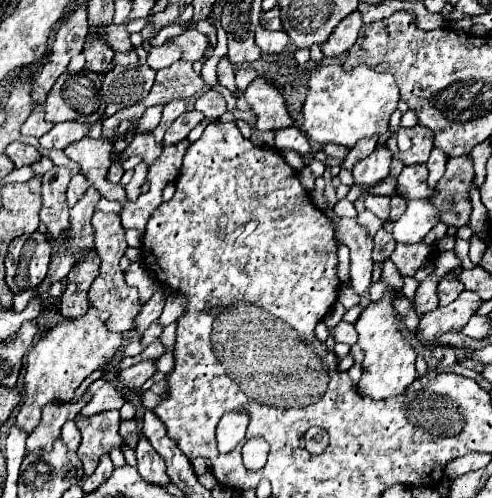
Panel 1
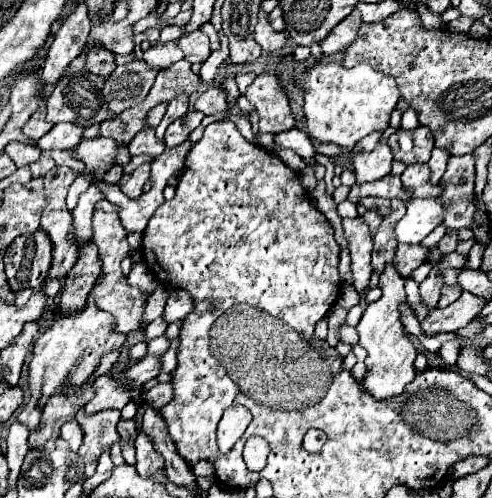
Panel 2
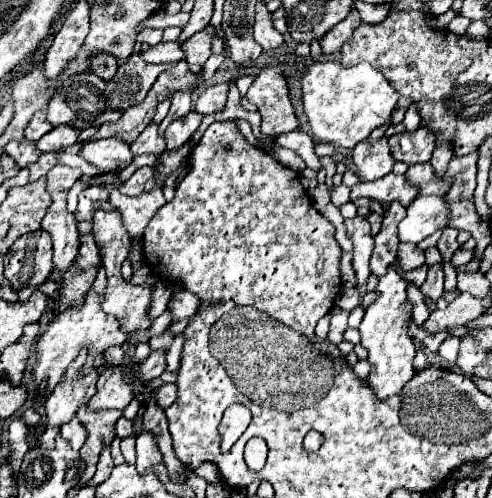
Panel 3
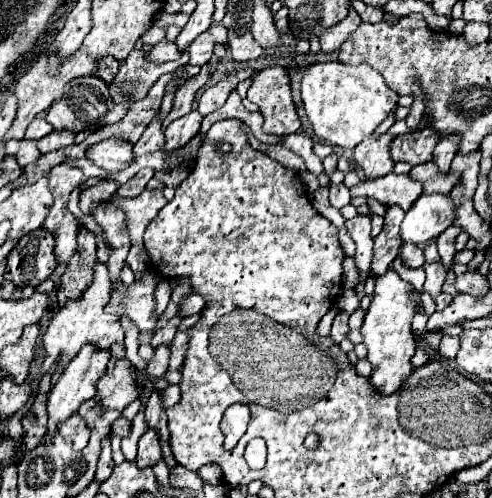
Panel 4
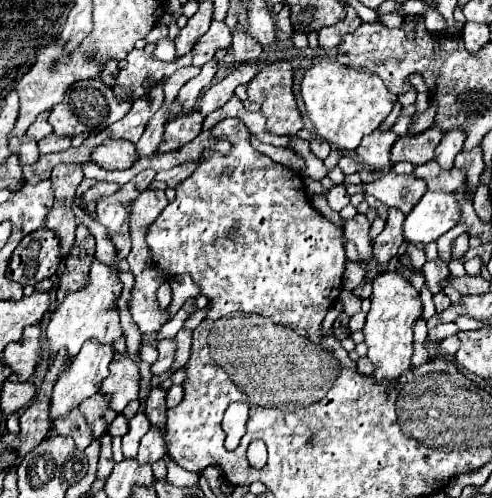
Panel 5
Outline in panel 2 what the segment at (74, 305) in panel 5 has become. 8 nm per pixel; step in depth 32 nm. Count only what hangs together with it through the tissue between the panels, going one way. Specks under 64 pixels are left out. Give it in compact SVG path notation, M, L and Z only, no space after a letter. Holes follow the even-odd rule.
M88 296L88 304L74 314L62 314L34 344L32 362L30 362L30 400L20 412L18 420L26 424L28 430L34 430L40 424L40 408L44 408L44 400L64 384L64 380L76 380L76 384L84 382L100 364L100 358L106 350L120 348L126 340L124 334L116 332L116 322L104 310L100 310L92 296ZM80 360L80 364L78 364Z

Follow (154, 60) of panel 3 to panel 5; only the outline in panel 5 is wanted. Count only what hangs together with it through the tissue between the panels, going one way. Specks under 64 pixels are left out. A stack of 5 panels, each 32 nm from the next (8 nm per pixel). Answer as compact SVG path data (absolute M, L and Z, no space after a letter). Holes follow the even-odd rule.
M160 38L156 42L156 50L154 50L154 58L162 60L162 62L172 62L176 60L176 54L174 54L174 42L170 38Z

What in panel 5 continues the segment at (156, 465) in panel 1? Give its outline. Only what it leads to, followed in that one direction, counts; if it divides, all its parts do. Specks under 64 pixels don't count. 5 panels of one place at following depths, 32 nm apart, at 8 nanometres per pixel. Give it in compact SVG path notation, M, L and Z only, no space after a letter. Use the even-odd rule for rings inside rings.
M150 426L150 430L144 434L140 440L140 450L138 450L138 460L140 464L156 462L166 454L166 444L164 444L164 432L156 426Z

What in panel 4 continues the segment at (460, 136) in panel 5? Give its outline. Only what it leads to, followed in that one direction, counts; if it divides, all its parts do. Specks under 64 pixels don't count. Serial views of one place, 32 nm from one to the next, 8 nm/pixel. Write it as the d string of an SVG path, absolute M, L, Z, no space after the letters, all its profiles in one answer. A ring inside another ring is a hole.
M450 134L446 138L442 138L434 150L434 162L438 164L440 172L448 172L450 170L450 164L452 164L452 158L456 156L460 148L460 136L458 134Z

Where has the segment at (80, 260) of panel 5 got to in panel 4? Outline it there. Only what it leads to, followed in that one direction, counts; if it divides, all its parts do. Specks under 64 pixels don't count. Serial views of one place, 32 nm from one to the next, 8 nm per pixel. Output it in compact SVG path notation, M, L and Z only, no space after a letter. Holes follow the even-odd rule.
M78 228L78 248L76 254L68 260L66 272L58 288L58 304L62 306L68 298L84 292L92 280L92 264L96 264L96 236L86 228Z

